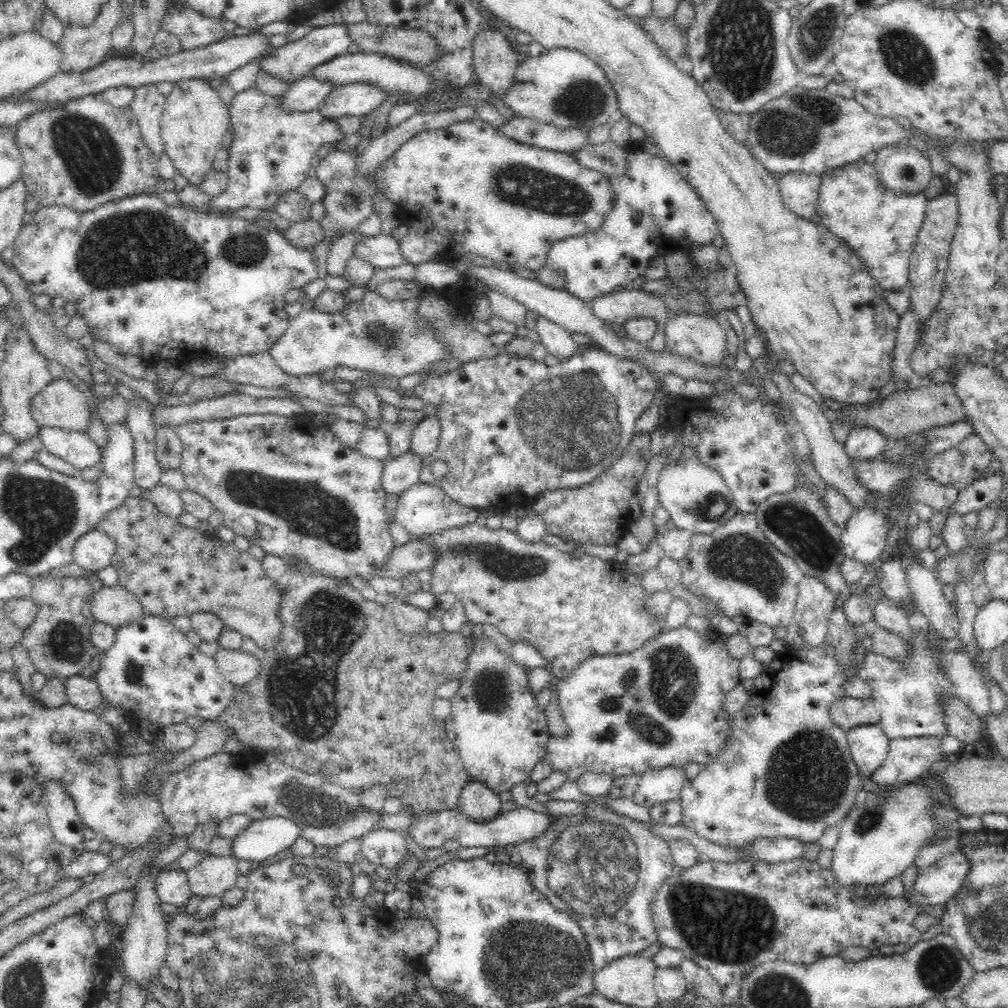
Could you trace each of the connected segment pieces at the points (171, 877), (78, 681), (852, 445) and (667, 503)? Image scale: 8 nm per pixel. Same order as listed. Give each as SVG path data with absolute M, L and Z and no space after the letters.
M175 866L165 868L156 876L154 888L161 903L168 902L168 904L174 904L181 909L193 895L187 873Z
M80 675L63 679L66 702L82 710L92 710L95 706L108 709L109 704L101 698L95 679L86 679Z
M853 427L849 432L844 445L845 453L852 459L873 459L876 455L883 454L892 441L875 428Z
M695 458L682 464L676 460L665 469L662 468L658 476L658 498L675 526L693 535L708 534L738 513L731 490L724 484L722 477L713 468L698 464Z

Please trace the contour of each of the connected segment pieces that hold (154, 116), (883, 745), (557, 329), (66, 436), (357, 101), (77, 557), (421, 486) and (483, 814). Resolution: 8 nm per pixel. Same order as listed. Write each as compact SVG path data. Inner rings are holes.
M147 84L134 89L134 96L129 105L138 118L144 141L158 158L165 151L160 129L164 104L165 96L158 91L156 84Z
M863 725L847 732L850 754L860 773L870 776L887 757L889 739L880 725Z
M537 316L538 324L535 331L540 336L540 343L545 346L547 354L552 354L559 361L572 358L576 354L577 344L572 341L570 333L551 320Z
M39 428L44 449L75 466L78 470L102 464L103 450L84 431Z
M351 82L337 85L319 110L326 120L335 120L346 115L360 118L376 111L387 97L388 91L380 85Z
M95 528L80 536L73 546L73 562L93 572L109 565L116 543Z
M418 481L398 495L394 512L397 522L408 530L411 536L417 537L430 534L432 531L468 524L475 521L478 514L479 511L476 508L462 506L448 498L439 486L429 485L422 481Z
M470 779L459 794L458 810L468 817L484 822L496 818L500 813L499 794L488 788L486 783Z

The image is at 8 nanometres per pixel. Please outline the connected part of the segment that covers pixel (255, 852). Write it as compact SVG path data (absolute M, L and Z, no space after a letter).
M287 818L252 820L231 838L229 854L238 860L270 860L270 856L289 849L298 835L299 828Z

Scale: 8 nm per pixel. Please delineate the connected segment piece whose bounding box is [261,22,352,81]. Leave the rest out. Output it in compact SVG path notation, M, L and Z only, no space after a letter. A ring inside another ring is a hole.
M346 23L329 24L325 26L314 27L310 33L303 38L286 43L280 48L270 47L268 56L262 61L262 70L274 76L280 76L285 80L296 80L304 76L311 76L311 70L323 62L332 60L339 54L346 53L351 39Z

